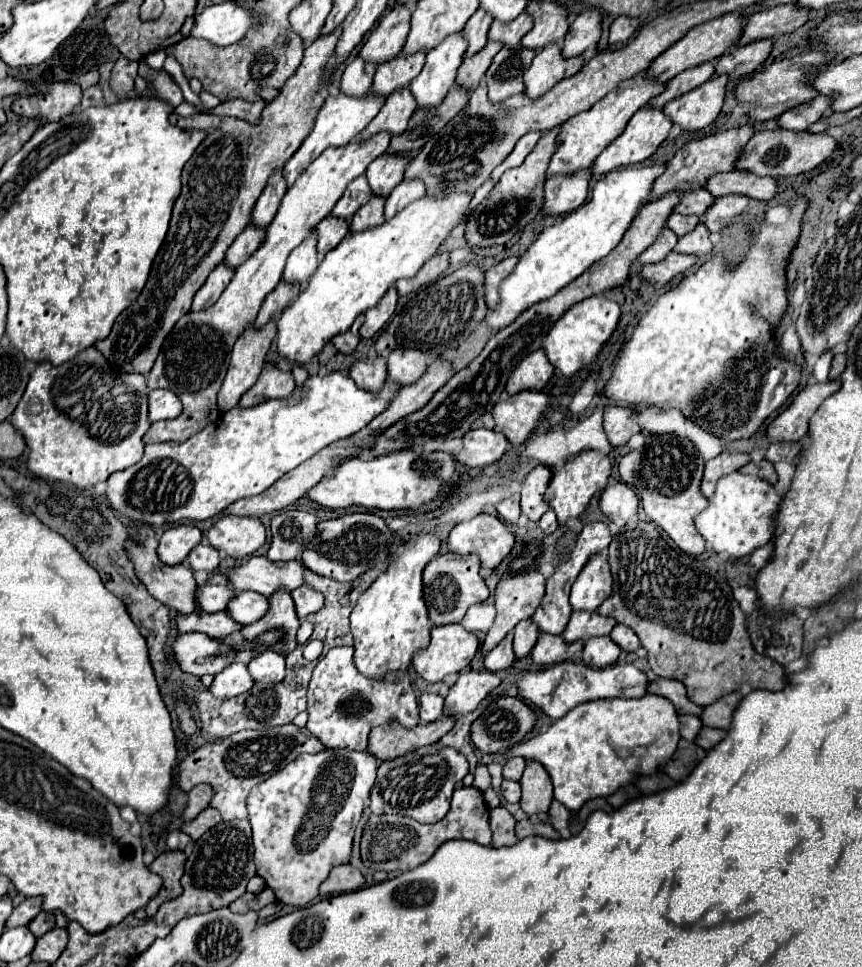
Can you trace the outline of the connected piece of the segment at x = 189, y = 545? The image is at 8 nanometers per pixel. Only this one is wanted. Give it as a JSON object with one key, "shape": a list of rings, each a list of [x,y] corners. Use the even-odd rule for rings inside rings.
{"shape":[[[176,525],[164,531],[160,545],[158,545],[158,557],[166,565],[180,565],[186,561],[190,551],[200,545],[202,533],[194,525]]]}

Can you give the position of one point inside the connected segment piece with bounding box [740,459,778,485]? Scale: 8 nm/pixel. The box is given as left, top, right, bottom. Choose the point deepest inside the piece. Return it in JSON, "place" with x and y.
{"place":[765,469]}

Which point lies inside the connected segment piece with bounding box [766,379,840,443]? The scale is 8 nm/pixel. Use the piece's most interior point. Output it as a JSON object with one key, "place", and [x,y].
{"place":[791,425]}

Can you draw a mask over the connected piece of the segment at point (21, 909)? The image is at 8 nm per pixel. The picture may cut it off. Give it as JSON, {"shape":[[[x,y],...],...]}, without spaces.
{"shape":[[[28,897],[24,899],[12,913],[12,917],[6,923],[6,929],[28,925],[38,913],[42,911],[42,897]]]}

